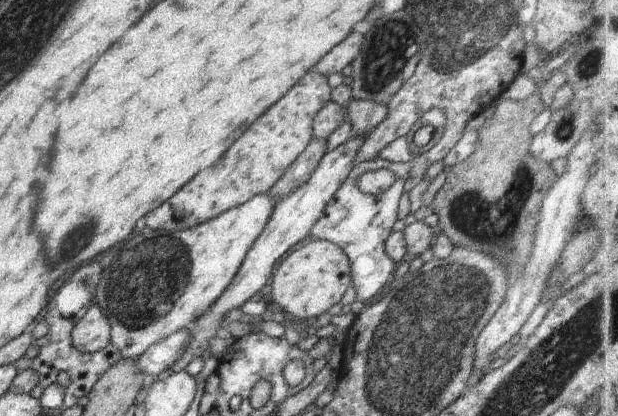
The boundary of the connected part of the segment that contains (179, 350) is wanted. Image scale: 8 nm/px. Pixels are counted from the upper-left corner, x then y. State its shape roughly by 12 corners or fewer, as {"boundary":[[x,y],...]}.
{"boundary":[[183,328],[136,359],[136,369],[160,374],[179,359],[190,339]]}

